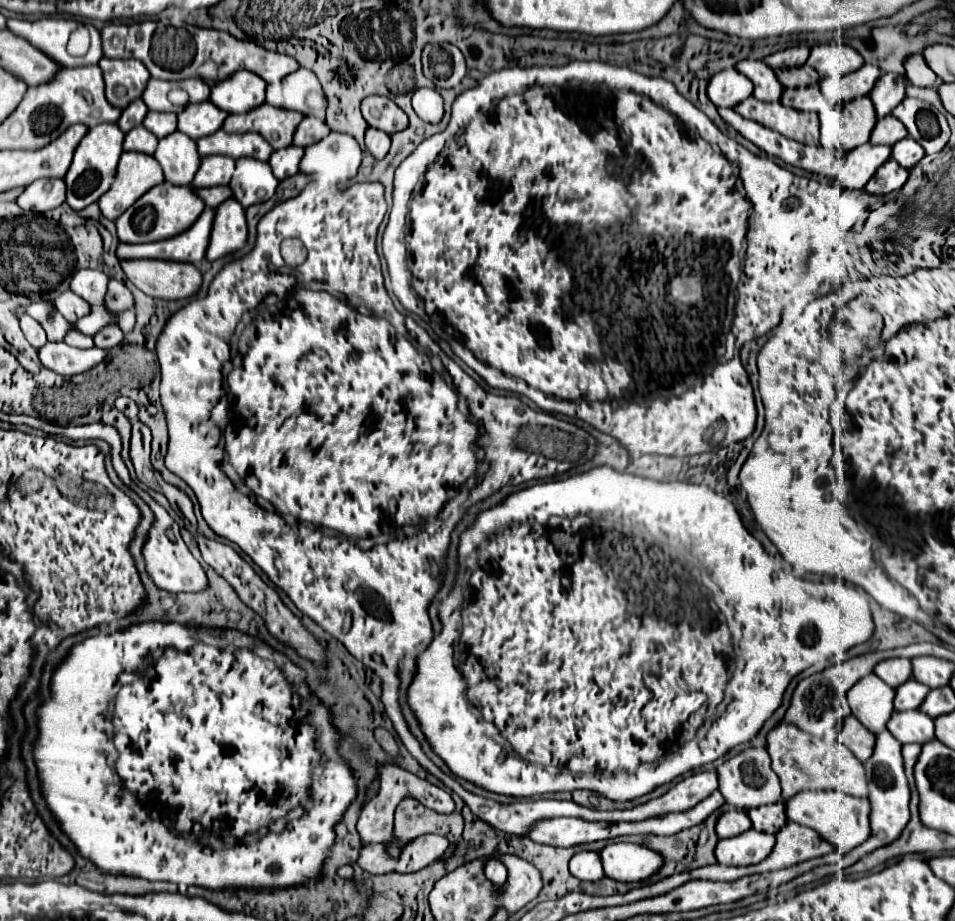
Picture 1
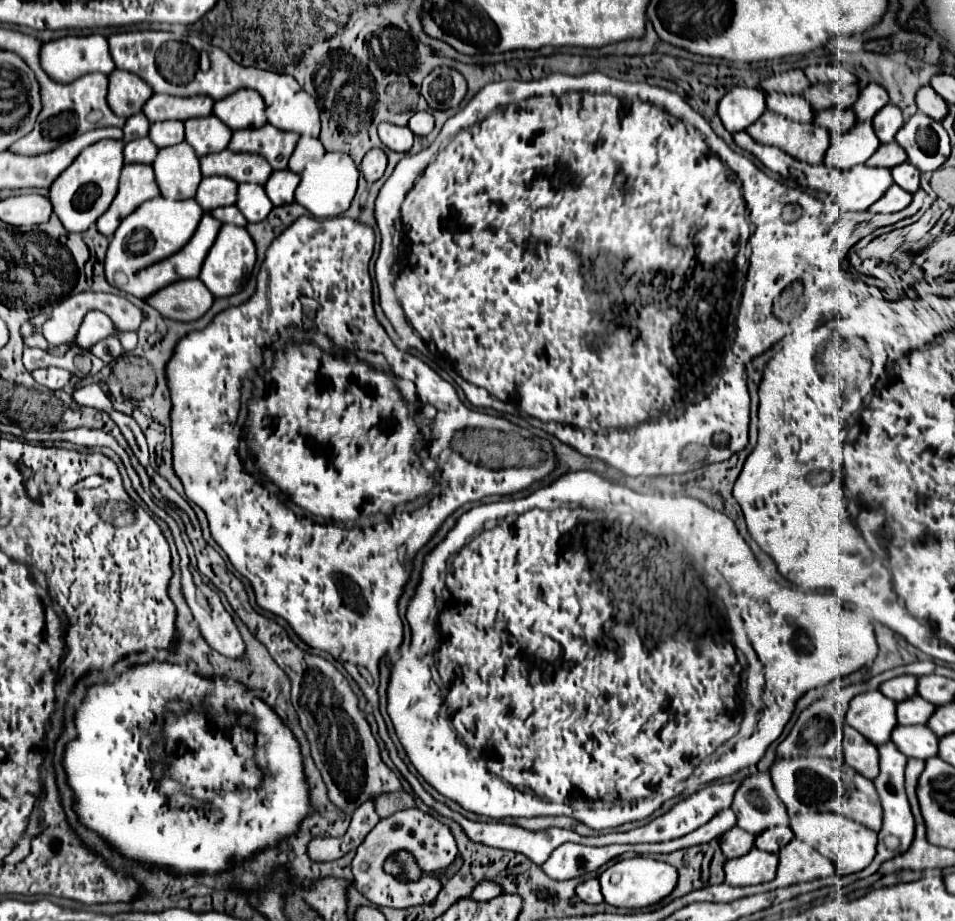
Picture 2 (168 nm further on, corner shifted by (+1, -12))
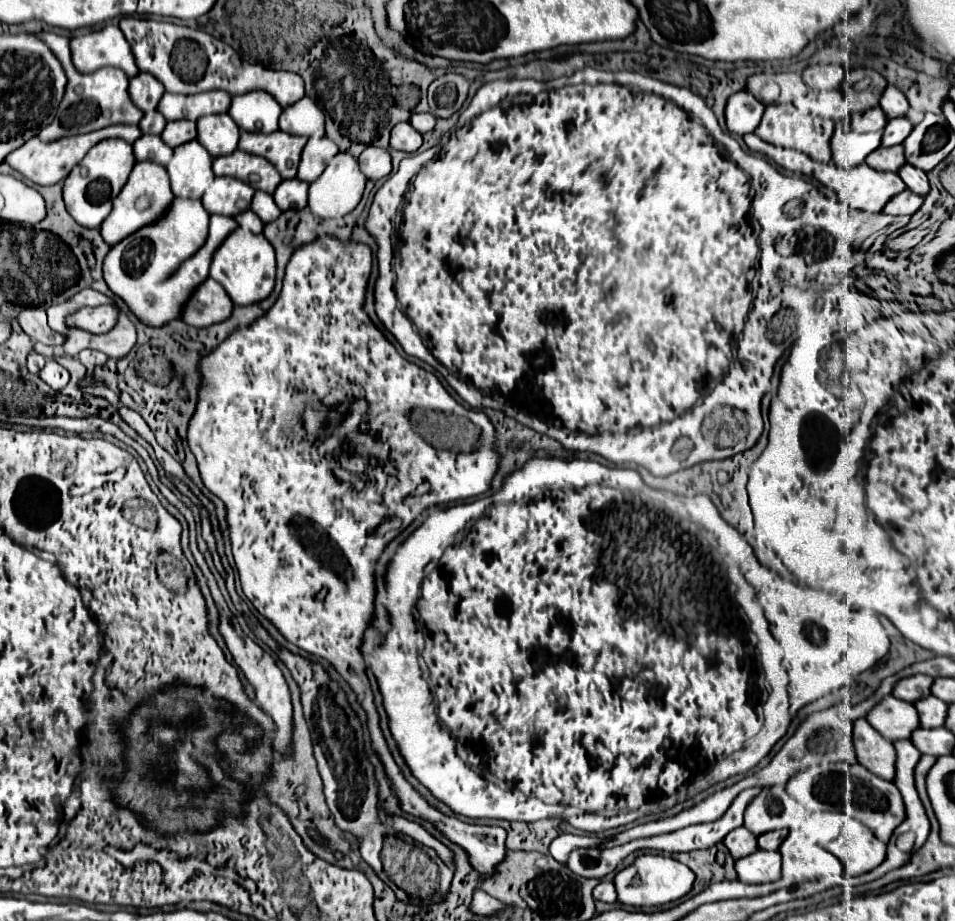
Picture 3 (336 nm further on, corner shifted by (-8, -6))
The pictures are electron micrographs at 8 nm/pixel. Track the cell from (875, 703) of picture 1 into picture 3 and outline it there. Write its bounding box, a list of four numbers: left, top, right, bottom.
[866,695,920,741]

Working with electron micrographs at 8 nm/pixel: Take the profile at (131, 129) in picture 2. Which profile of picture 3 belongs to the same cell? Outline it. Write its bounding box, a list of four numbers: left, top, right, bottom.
[140,111,166,135]

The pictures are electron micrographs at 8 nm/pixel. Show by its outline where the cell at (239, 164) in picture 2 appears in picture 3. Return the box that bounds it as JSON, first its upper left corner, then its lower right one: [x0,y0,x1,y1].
[214,149,282,195]

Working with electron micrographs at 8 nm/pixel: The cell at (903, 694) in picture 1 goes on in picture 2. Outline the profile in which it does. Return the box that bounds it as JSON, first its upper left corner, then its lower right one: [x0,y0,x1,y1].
[897,695,935,725]

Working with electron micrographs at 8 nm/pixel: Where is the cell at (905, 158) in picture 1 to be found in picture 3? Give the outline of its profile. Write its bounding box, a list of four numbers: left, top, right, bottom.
[898,163,930,197]

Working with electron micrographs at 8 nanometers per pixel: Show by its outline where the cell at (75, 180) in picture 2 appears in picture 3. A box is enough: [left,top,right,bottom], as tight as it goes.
[64,139,134,227]

